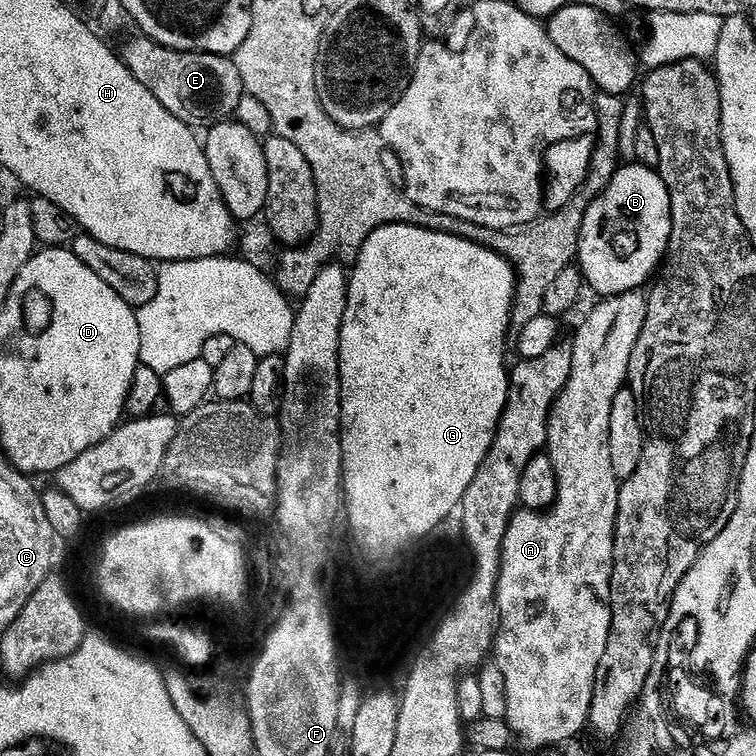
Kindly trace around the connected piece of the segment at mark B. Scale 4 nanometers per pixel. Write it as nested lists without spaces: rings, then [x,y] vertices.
[[[632,162],[629,168],[621,167],[608,184],[608,188],[588,206],[584,213],[584,225],[580,230],[580,253],[578,259],[578,268],[584,271],[587,285],[597,292],[601,297],[607,298],[611,296],[622,295],[624,292],[634,292],[643,289],[648,279],[661,267],[662,261],[669,253],[669,245],[672,242],[672,196],[668,192],[668,188],[664,185],[664,180],[660,176],[659,171],[655,167],[639,162]]]

